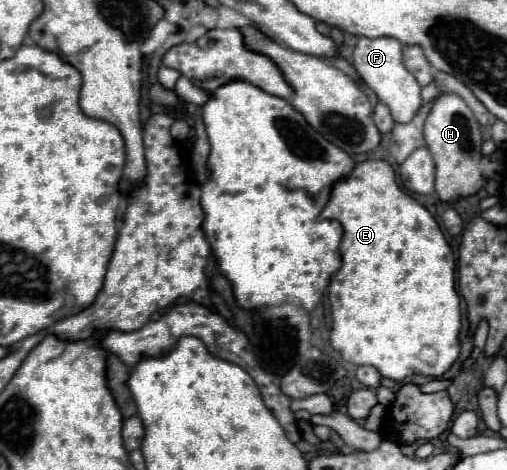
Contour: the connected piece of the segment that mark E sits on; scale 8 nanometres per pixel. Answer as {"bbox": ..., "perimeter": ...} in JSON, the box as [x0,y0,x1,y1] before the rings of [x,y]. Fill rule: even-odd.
{"bbox":[322,160,462,380],"perimeter":[[[366,160],[362,164],[358,164],[354,168],[354,172],[336,182],[334,190],[332,190],[332,198],[326,204],[322,218],[332,218],[338,220],[344,226],[344,236],[340,242],[340,254],[342,254],[342,268],[334,274],[330,286],[328,286],[328,298],[332,304],[332,332],[330,332],[330,344],[336,352],[340,352],[340,356],[356,366],[374,366],[384,378],[390,380],[404,380],[412,374],[424,374],[424,376],[432,376],[432,378],[442,378],[450,366],[458,360],[460,356],[460,330],[462,330],[462,312],[460,312],[460,296],[456,292],[456,262],[454,262],[454,254],[452,248],[448,246],[438,222],[434,220],[434,216],[420,206],[412,196],[404,194],[400,190],[400,186],[396,184],[396,174],[392,170],[392,166],[384,160]]]}

